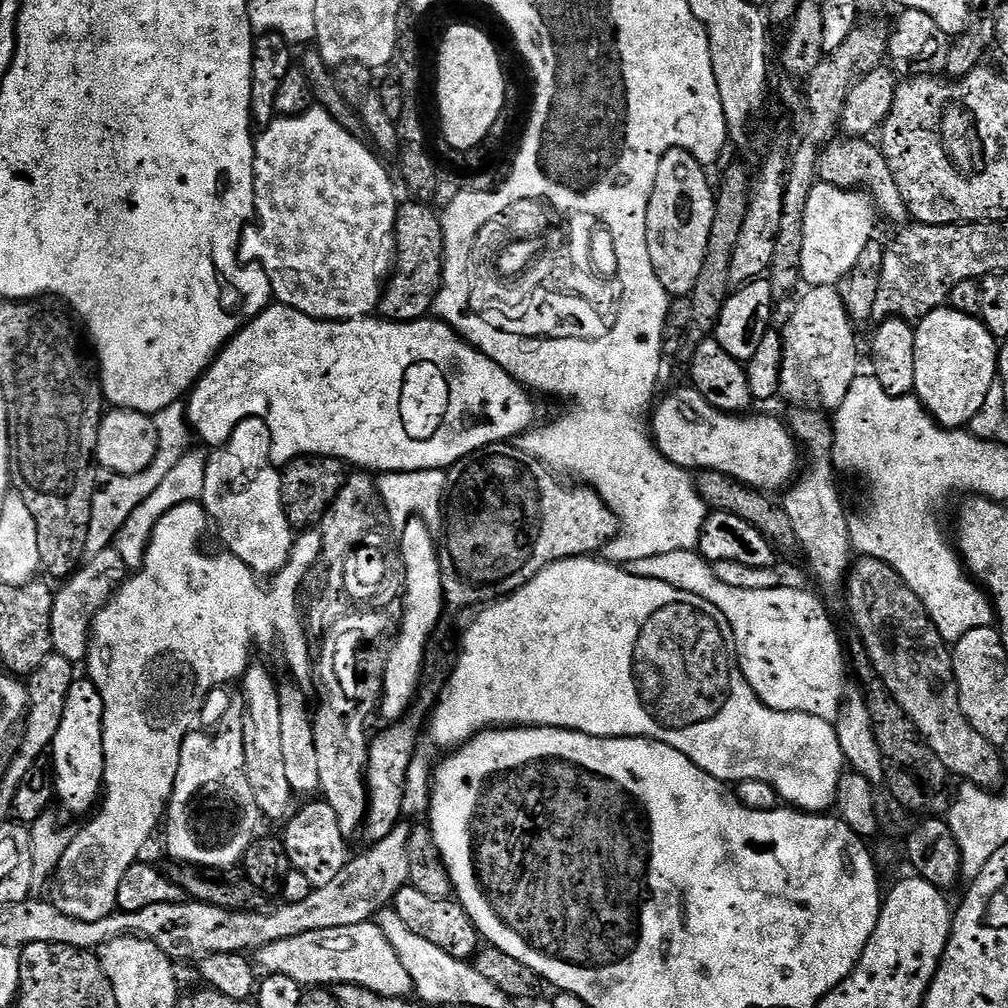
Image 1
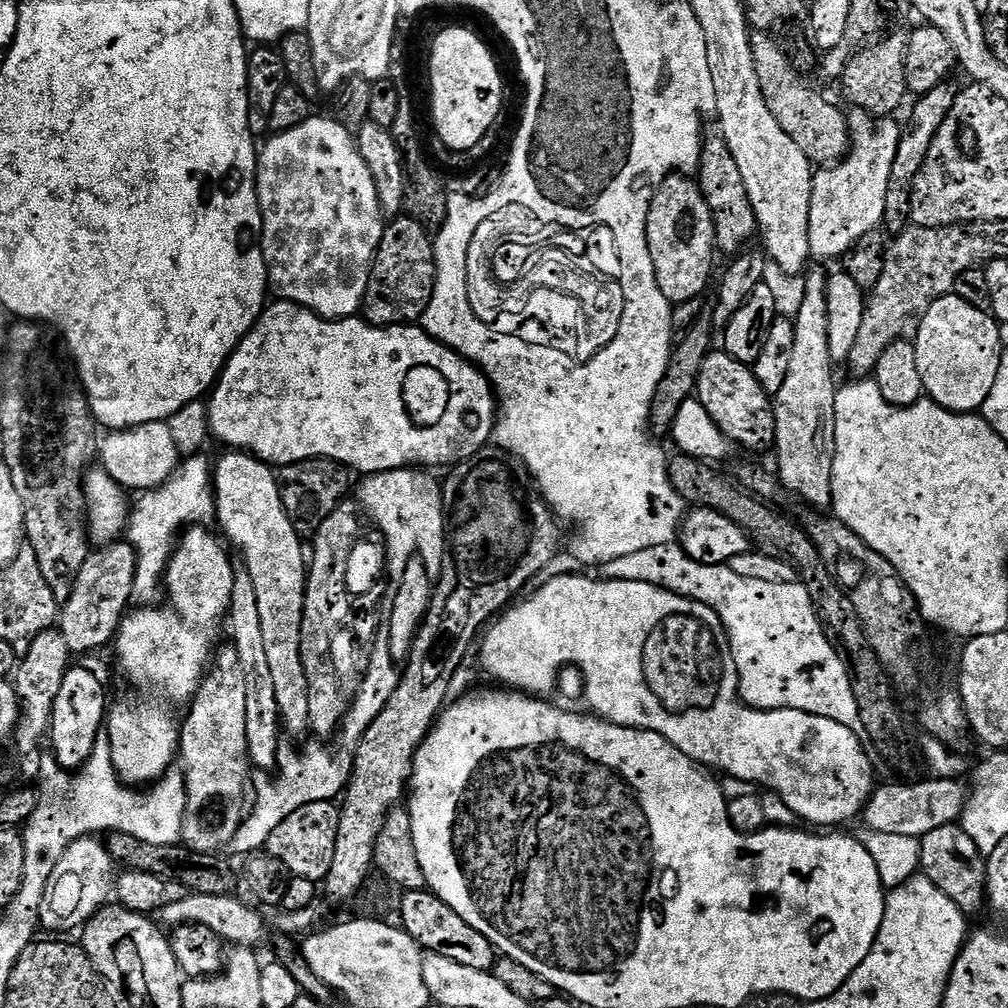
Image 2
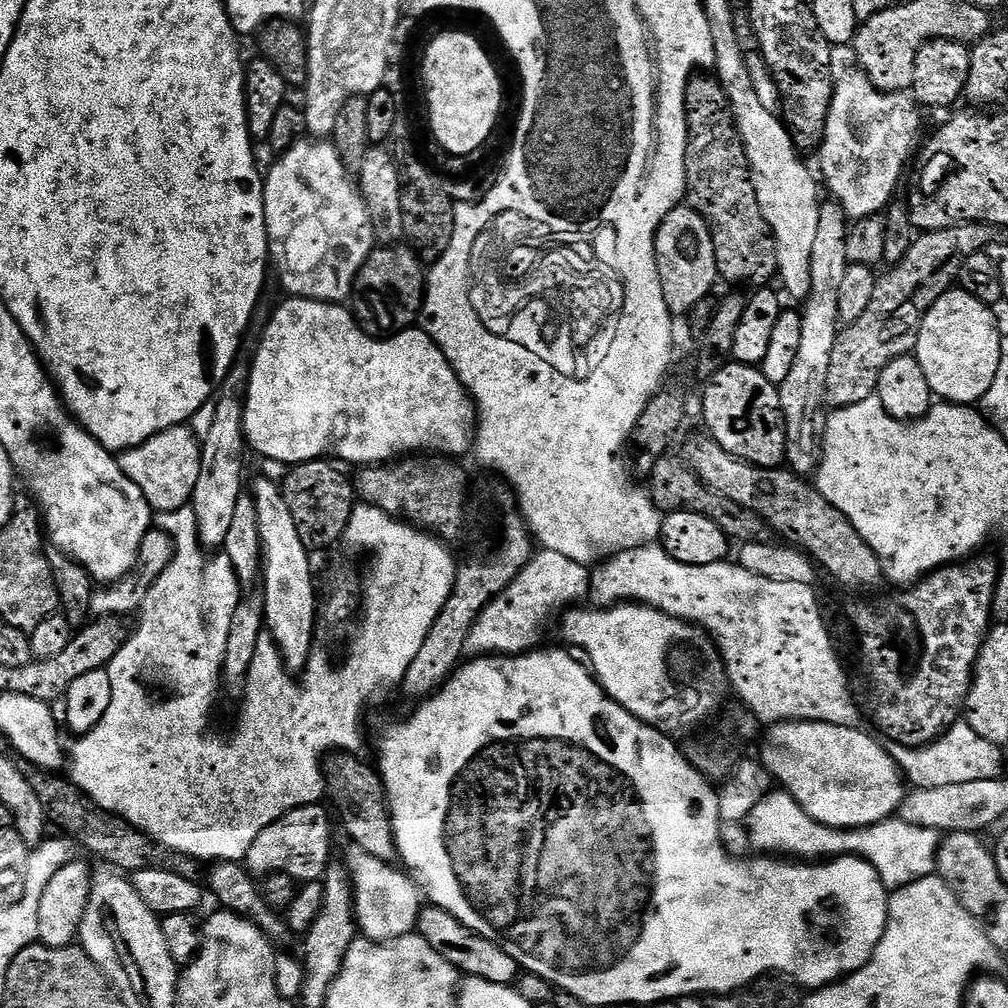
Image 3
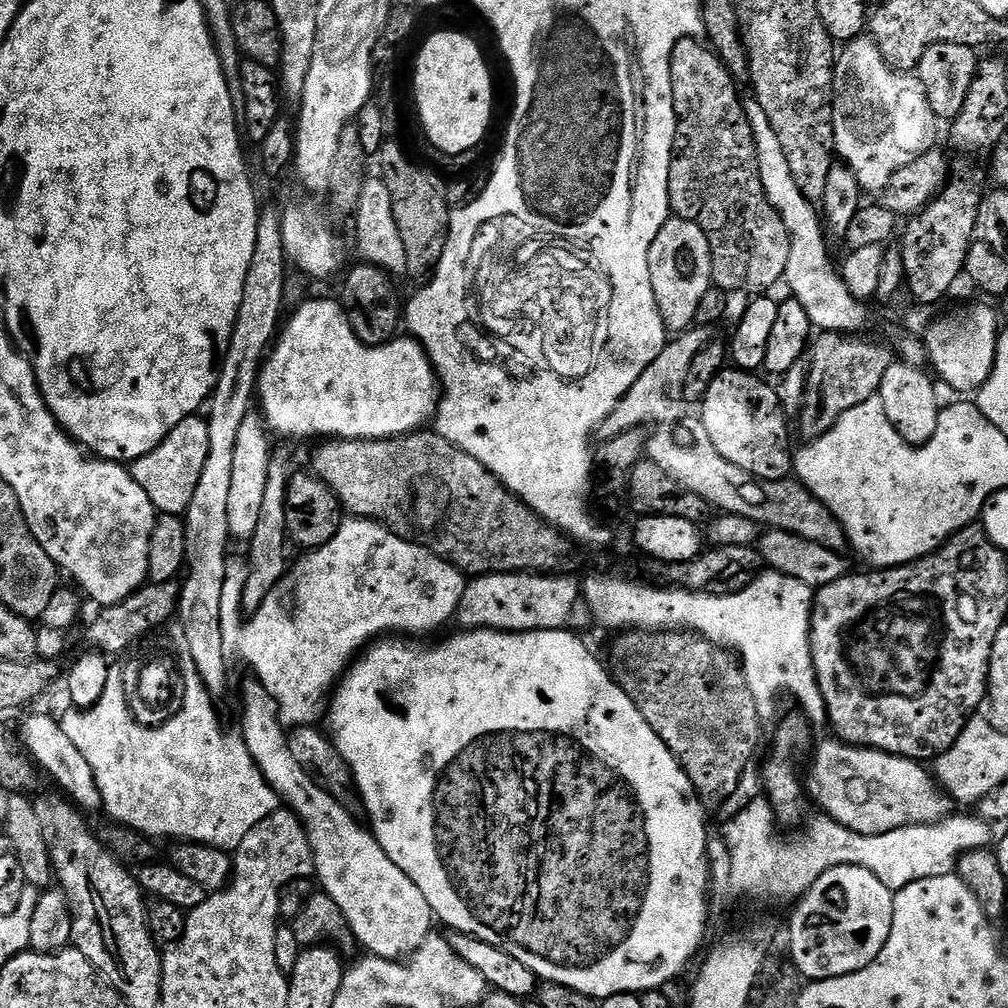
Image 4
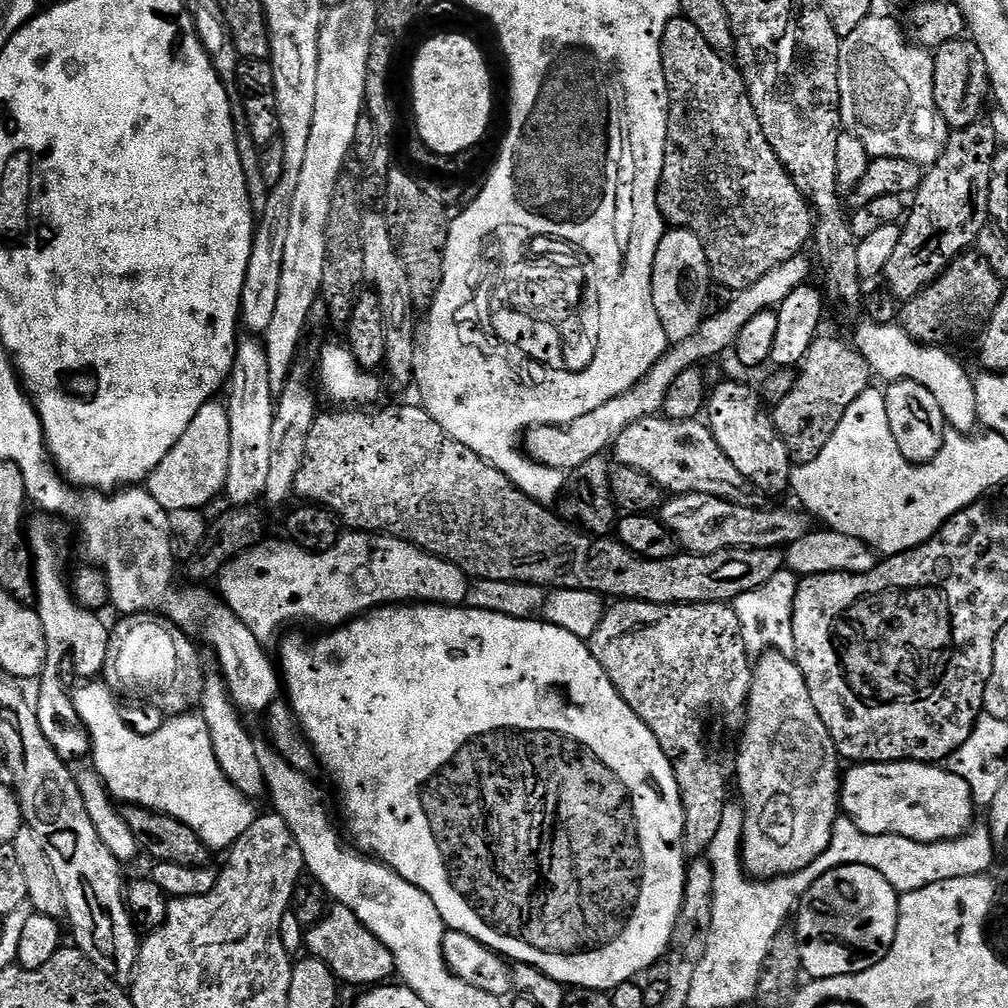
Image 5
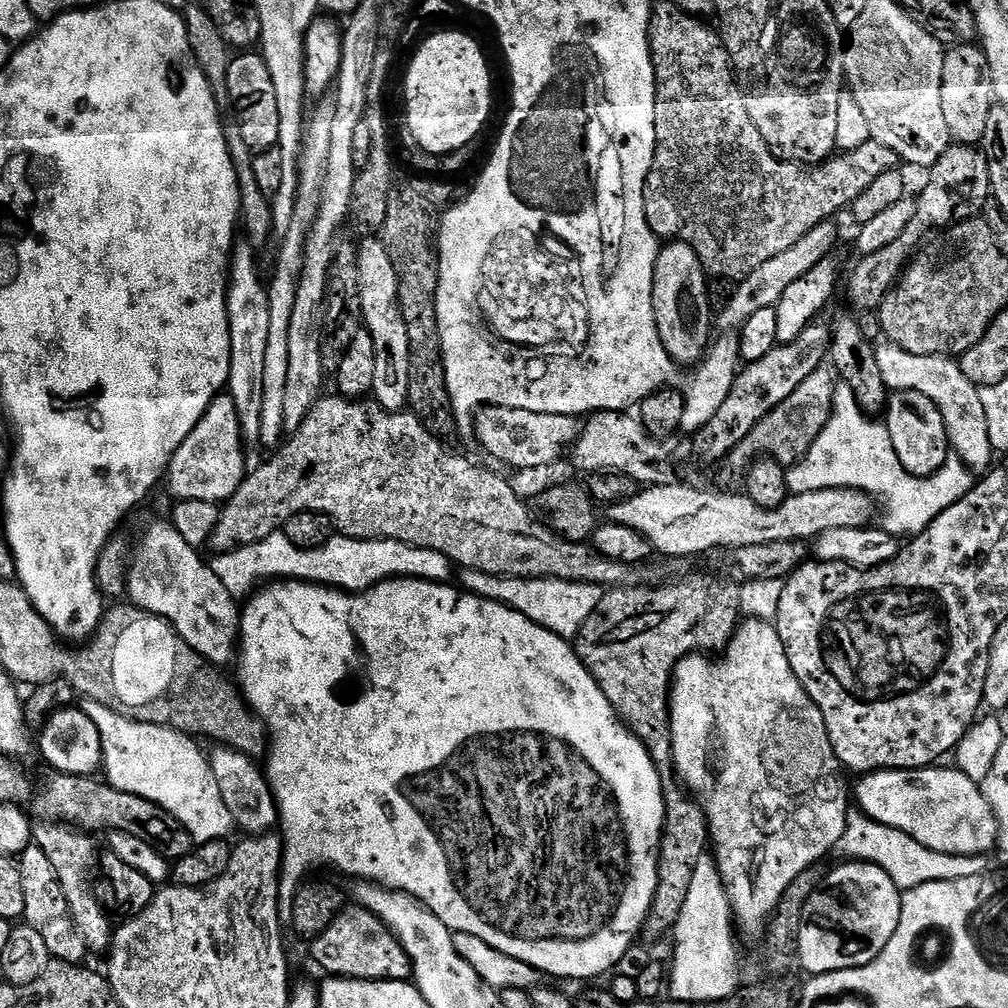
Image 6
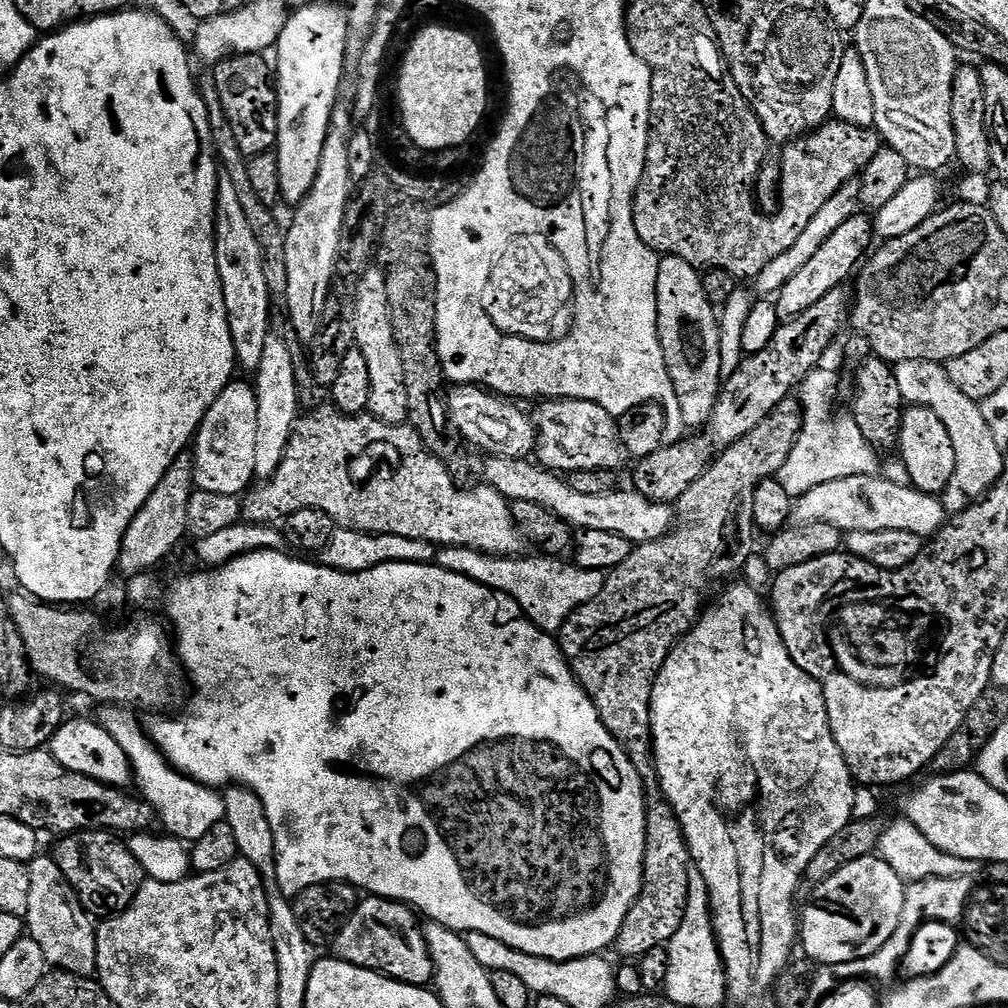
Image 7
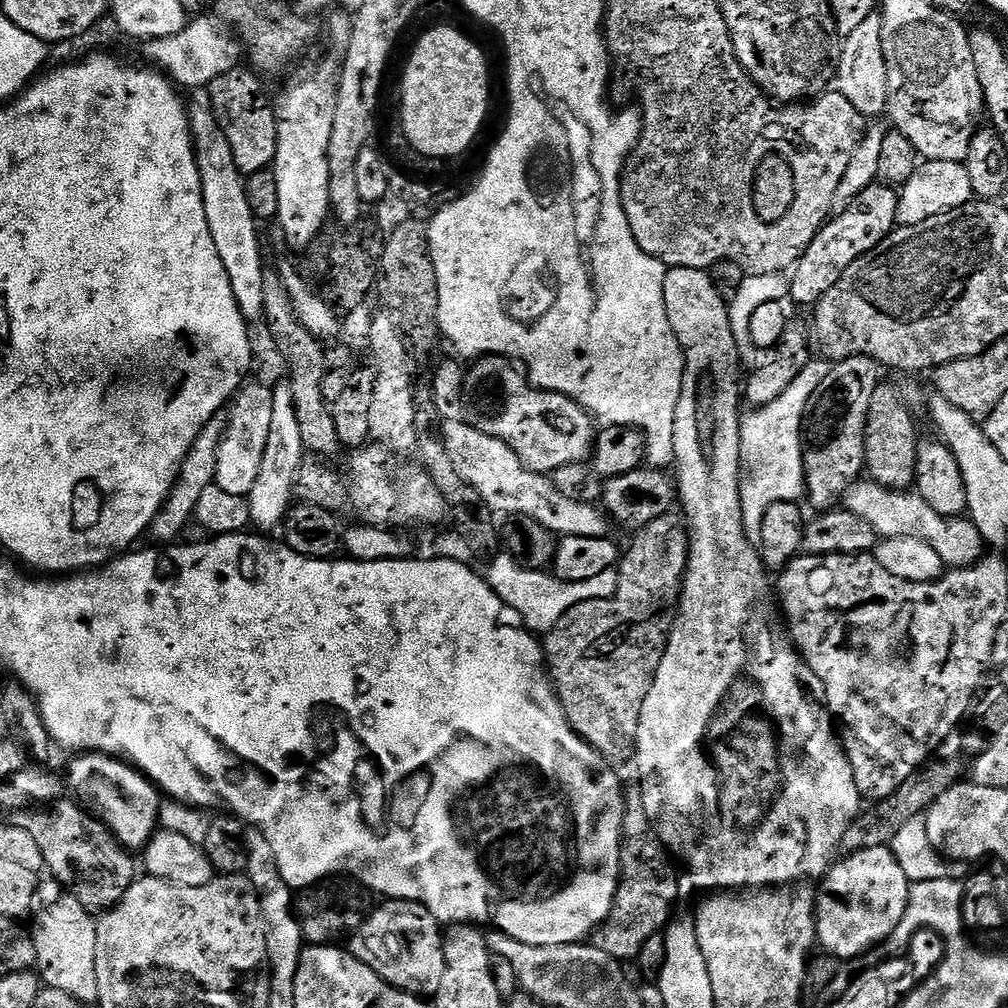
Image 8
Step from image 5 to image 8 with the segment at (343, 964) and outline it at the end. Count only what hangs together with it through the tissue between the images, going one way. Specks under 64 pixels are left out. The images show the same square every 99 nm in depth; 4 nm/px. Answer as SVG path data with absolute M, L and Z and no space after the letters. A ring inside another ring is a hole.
M388 898L380 903L371 909L364 925L352 933L352 956L358 958L358 962L370 966L374 974L378 974L399 992L409 992L421 998L435 997L442 986L442 974L446 974L445 933L440 921L434 918L434 914L430 914L425 904L413 900Z

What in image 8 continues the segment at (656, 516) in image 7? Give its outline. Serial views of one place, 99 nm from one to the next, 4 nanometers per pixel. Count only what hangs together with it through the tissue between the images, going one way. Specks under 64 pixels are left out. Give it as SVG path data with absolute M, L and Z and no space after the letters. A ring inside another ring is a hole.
M463 419L444 420L442 435L450 454L450 462L454 462L454 470L458 470L458 474L462 474L462 478L470 482L474 490L478 490L478 494L493 513L509 516L530 514L530 518L542 522L542 526L546 526L560 538L604 538L609 535L609 517L597 505L596 509L595 503L574 502L574 498L558 494L551 479L547 475L530 471L506 442L479 432L474 425Z

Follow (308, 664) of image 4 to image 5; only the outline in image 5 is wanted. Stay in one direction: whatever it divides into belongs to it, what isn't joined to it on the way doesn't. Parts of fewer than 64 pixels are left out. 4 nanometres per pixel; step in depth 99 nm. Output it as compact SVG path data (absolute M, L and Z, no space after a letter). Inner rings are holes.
M352 530L341 535L336 545L327 548L325 552L308 552L291 542L284 542L284 545L274 549L267 544L261 542L236 556L223 568L218 578L221 592L219 595L225 604L263 644L270 643L280 628L291 620L306 619L322 626L321 628L333 628L385 604L423 602L452 607L466 604L470 578L460 567L446 559L430 555L396 536Z

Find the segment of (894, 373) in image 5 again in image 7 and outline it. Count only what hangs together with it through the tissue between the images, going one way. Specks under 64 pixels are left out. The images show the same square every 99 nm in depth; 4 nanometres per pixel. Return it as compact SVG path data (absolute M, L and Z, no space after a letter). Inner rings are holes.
M911 360L895 365L895 369L898 378L898 390L902 390L905 405L929 408L934 410L934 414L938 414L938 418L942 418L942 426L946 426L946 430L950 434L950 443L954 445L955 487L960 487L966 495L972 496L968 498L983 497L989 488L996 485L1000 475L1005 472L1004 457L1006 457L1006 452L999 449L997 443L994 442L994 437L990 434L990 429L986 426L986 421L982 416L980 404L975 400L966 398L966 394L962 394L962 390L958 390L958 386L954 386L954 382L950 382L950 374L943 363L934 360Z

